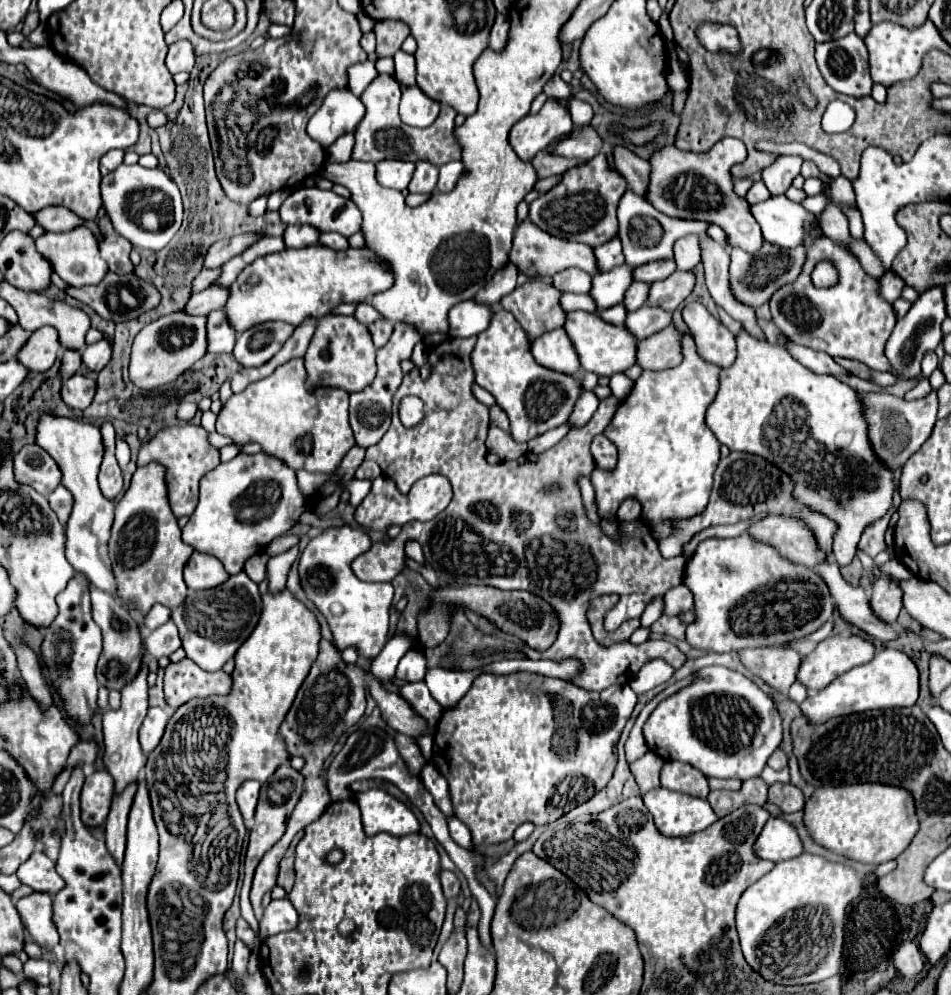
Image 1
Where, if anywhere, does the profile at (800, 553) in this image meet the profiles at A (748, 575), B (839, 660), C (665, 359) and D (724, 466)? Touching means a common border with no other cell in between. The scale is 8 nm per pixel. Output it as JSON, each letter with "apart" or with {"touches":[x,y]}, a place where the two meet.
{"A":{"touches":[780,552]},"B":"apart","C":"apart","D":{"touches":[808,525]}}

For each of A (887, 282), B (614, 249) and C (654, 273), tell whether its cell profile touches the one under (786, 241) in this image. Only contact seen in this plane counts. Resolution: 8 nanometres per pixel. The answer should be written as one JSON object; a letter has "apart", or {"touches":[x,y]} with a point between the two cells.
{"A":"apart","B":"apart","C":"apart"}

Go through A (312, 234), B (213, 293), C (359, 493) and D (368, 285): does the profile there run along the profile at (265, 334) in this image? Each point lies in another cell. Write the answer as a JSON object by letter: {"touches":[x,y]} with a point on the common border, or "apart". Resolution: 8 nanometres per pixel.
{"A":"apart","B":"apart","C":"apart","D":{"touches":[269,321]}}

